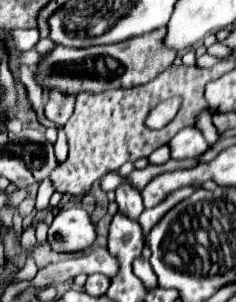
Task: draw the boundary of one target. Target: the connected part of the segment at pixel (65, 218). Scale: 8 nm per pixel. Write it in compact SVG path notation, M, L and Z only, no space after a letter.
M72 206L56 214L48 230L48 244L54 252L80 252L92 246L96 236L90 214L80 206Z

